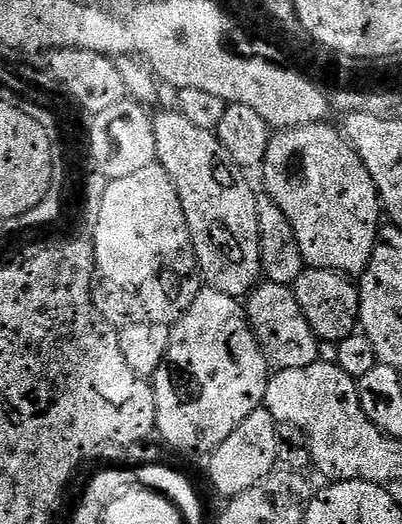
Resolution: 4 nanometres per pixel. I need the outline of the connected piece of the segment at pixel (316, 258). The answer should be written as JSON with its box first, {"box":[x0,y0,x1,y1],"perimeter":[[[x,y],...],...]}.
{"box":[261,122,381,274],"perimeter":[[[331,122],[294,124],[291,128],[278,129],[270,137],[261,163],[262,191],[277,202],[277,206],[281,206],[281,214],[289,218],[289,226],[293,226],[293,234],[297,234],[297,246],[301,246],[304,265],[332,268],[344,274],[359,274],[370,262],[375,241],[379,239],[381,201],[358,149],[344,133],[343,136]]]}

